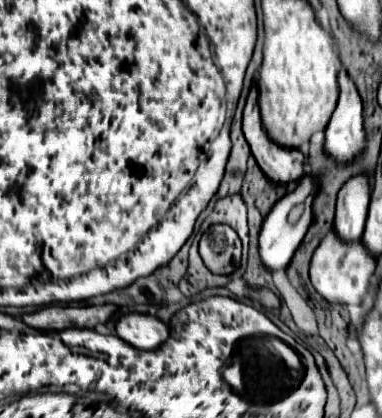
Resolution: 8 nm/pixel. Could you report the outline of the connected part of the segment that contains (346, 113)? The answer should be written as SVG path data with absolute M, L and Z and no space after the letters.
M345 70L339 72L339 92L341 94L339 94L337 108L335 108L335 112L327 124L327 130L325 130L325 148L337 162L349 162L365 148L365 130L363 130L361 98L359 98L355 82L347 76Z

